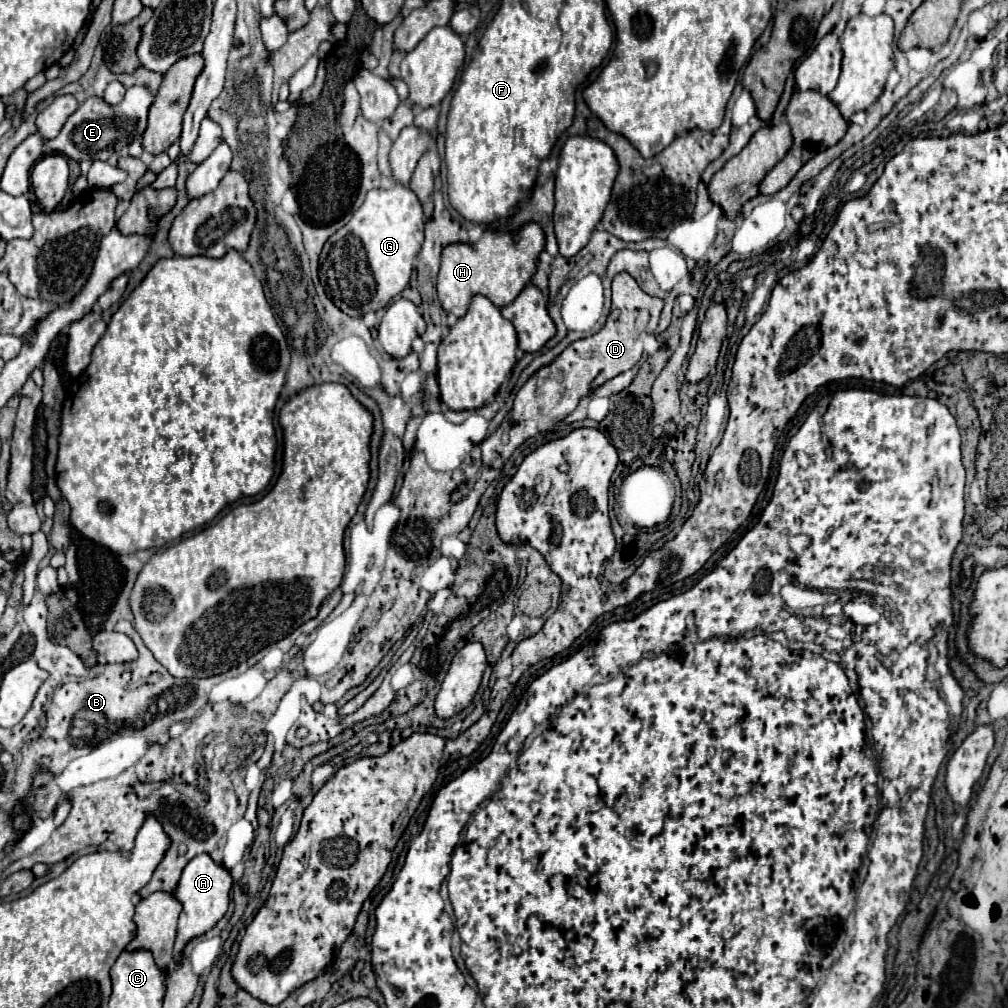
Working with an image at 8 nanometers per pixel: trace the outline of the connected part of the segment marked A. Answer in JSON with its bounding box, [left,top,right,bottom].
[174,853,232,963]

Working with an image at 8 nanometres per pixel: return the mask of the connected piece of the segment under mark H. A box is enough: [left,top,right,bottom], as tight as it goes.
[438,223,546,317]

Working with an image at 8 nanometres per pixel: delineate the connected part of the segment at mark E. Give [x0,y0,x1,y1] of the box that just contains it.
[48,87,154,161]

